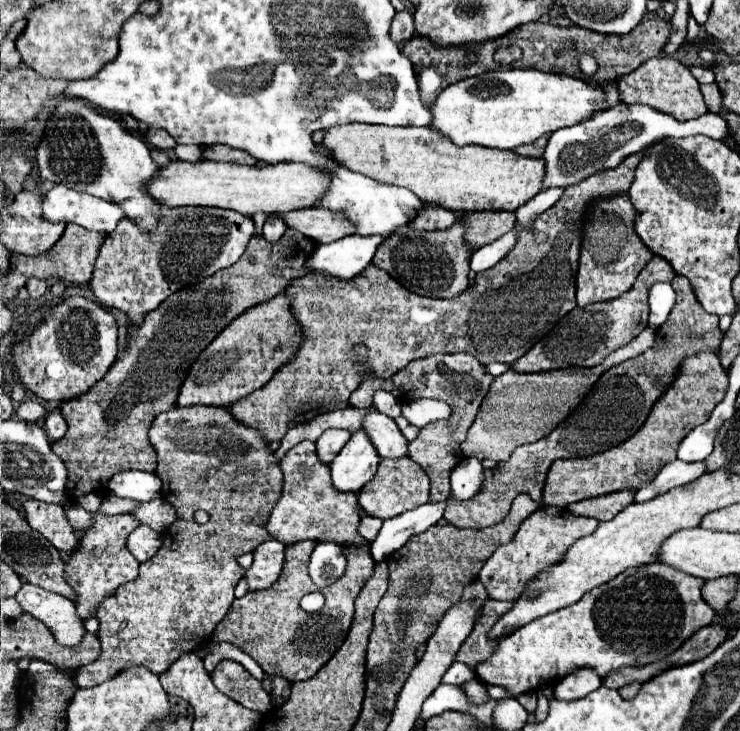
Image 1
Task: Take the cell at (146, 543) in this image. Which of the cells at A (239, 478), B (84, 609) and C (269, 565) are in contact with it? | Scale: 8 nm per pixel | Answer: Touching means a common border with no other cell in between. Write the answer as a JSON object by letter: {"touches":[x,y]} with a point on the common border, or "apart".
{"A":{"touches":[157,550]},"B":{"touches":[127,547]},"C":"apart"}

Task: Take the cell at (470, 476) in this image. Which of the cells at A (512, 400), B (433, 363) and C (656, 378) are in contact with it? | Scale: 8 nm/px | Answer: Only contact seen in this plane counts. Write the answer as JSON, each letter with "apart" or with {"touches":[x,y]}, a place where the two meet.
{"A":{"touches":[475,458]},"B":{"touches":[449,478]},"C":{"touches":[475,495]}}

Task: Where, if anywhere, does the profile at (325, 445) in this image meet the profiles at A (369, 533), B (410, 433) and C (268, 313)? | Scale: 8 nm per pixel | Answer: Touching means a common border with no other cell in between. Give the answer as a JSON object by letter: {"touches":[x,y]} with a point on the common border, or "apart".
{"A":"apart","B":"apart","C":"apart"}

